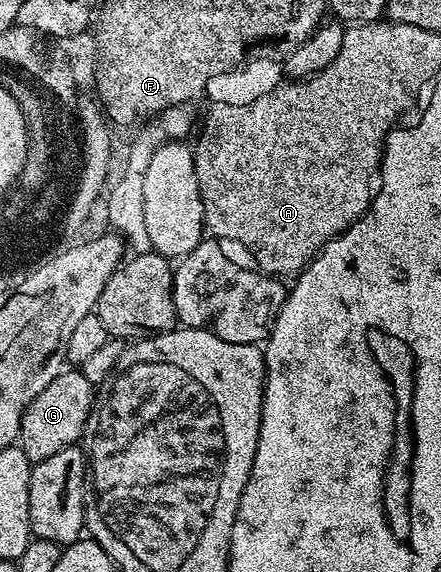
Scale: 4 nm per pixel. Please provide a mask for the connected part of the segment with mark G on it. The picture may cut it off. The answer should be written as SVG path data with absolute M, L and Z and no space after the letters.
M82 370L59 372L57 378L53 378L53 382L49 382L49 386L45 386L45 390L41 390L41 394L37 394L37 398L33 398L33 402L29 402L24 410L18 447L22 448L32 462L38 462L57 454L57 450L78 445L87 429L87 419L96 391L96 385L85 378Z

